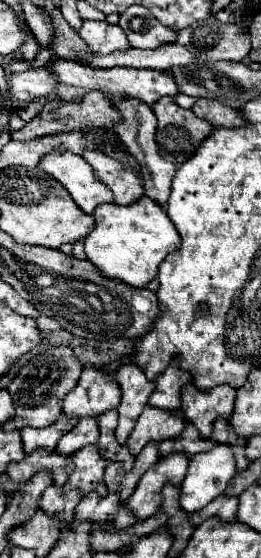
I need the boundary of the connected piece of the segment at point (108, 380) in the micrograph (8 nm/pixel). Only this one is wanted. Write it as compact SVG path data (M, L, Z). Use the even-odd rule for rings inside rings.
M94 366L82 370L74 392L64 396L64 414L68 418L98 418L106 410L120 404L120 388L114 374L102 372Z

